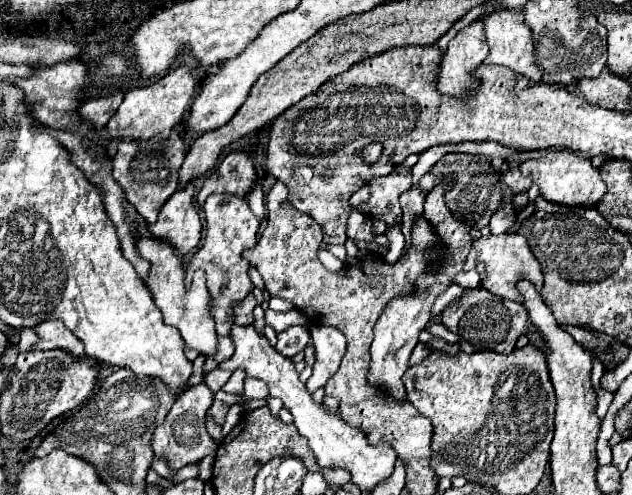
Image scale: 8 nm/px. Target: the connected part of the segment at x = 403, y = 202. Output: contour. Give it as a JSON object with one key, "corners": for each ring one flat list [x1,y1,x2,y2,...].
{"corners":[[412,188,400,196,400,206,402,206,402,234,406,240,410,240,410,228,412,228,412,218,422,212,424,208,424,198,426,192,420,188]]}

